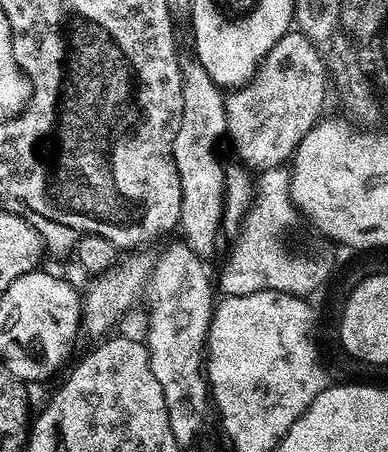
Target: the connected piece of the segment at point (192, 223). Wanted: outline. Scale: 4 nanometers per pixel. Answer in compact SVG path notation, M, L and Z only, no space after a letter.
M192 54L180 56L180 73L183 79L183 114L172 143L172 157L175 159L176 170L179 171L180 185L178 228L185 245L191 247L191 251L198 253L201 258L209 259L217 245L217 233L221 229L221 200L225 194L225 172L213 148L220 137L222 140L226 136L226 94Z

